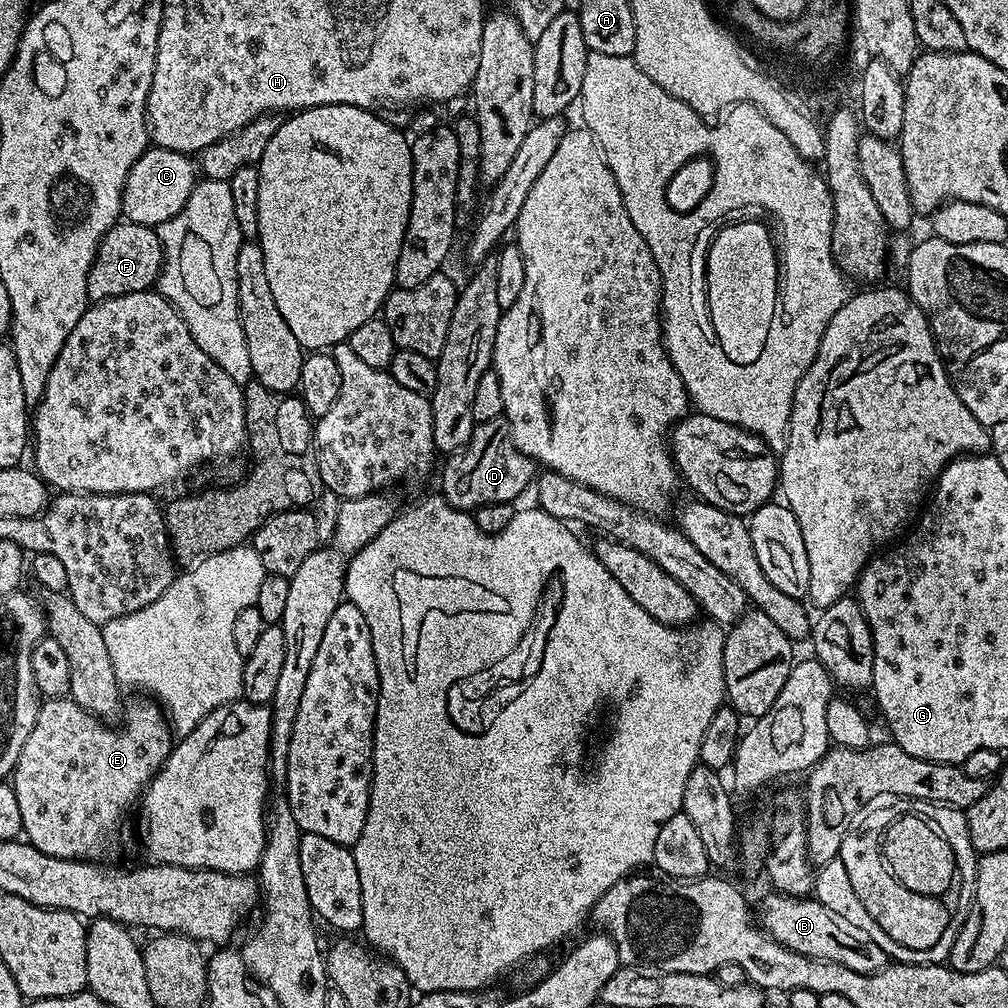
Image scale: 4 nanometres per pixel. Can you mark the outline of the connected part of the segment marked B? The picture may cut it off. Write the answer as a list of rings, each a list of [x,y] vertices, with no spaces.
[[[771,894],[758,908],[758,923],[769,936],[774,937],[782,946],[810,958],[822,958],[826,962],[838,962],[838,966],[847,966],[858,970],[858,974],[874,974],[887,968],[890,961],[882,946],[867,940],[862,933],[854,930],[842,918],[837,918],[831,910],[826,910],[822,902],[815,898],[801,898]]]

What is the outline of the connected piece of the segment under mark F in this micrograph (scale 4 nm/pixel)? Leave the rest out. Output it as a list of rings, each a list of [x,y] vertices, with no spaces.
[[[117,222],[100,240],[88,275],[88,299],[99,302],[131,292],[147,292],[159,281],[163,267],[164,251],[156,228]]]

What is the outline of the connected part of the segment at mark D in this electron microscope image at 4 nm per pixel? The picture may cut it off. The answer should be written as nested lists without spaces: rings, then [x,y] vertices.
[[[501,418],[477,424],[472,431],[470,442],[459,452],[451,453],[444,464],[444,473],[440,476],[440,488],[450,506],[462,512],[471,513],[483,504],[519,501],[524,491],[538,475],[538,465],[526,454],[522,454],[518,446],[514,446],[507,420]]]

